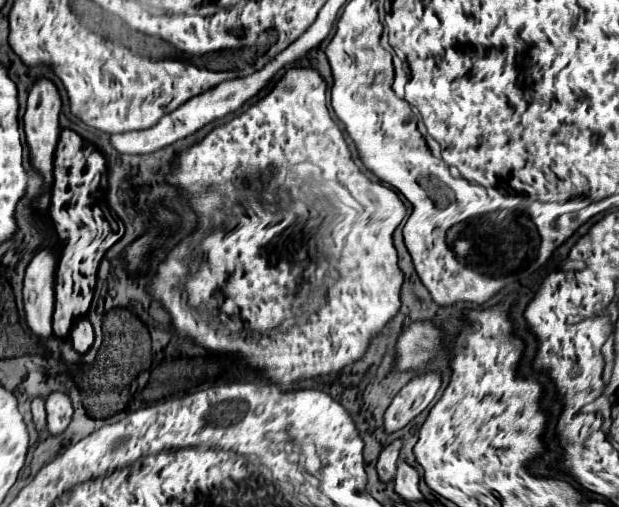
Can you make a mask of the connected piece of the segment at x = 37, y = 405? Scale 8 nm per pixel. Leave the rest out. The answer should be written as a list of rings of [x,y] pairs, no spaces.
[[[42,399],[32,401],[32,419],[34,419],[36,431],[42,431],[46,427],[46,411],[44,411],[44,401]]]

